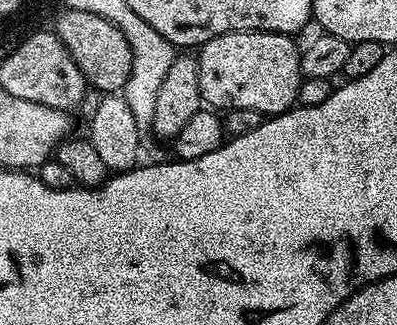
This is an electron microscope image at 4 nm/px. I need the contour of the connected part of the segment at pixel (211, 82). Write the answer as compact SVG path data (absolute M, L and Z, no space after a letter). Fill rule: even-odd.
M234 31L208 39L197 50L198 86L211 110L248 107L263 115L285 113L295 108L303 83L300 45L288 33Z

